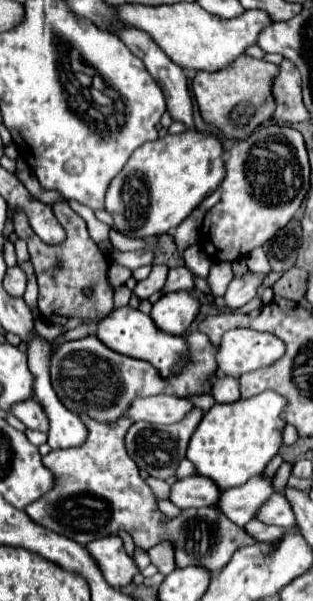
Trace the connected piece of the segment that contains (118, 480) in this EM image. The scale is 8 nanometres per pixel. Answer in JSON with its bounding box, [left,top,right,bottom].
[25,414,257,572]

